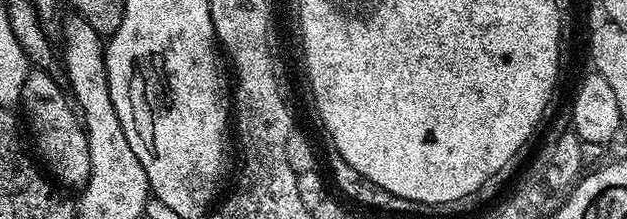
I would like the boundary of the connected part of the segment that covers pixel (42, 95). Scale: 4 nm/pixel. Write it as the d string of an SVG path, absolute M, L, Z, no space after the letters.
M31 69L25 77L19 103L21 108L23 107L22 118L25 123L25 118L27 118L27 123L31 126L31 135L35 138L35 147L39 150L40 157L43 158L42 166L46 168L49 175L49 170L51 170L50 178L68 192L82 192L83 187L89 181L91 172L89 141L68 92L60 83L53 81L53 77L49 77L38 69Z

